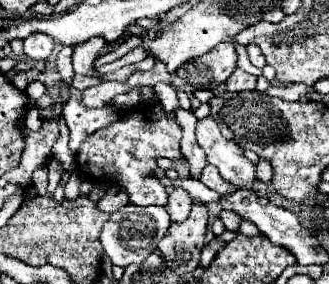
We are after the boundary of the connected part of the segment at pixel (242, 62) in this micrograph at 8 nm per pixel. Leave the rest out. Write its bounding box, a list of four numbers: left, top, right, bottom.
[235,43,262,77]

